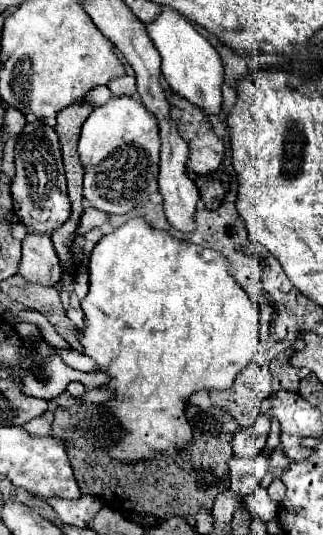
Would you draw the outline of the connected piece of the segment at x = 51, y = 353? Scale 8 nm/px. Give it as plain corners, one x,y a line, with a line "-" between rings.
43,337
23,341
23,349
25,349
25,355
19,359
17,369
19,369
19,377
21,377
19,387
25,395
39,397
39,399
45,399
45,401
53,401
55,397
59,397
67,389
67,385
71,381
81,381
87,389
101,387
103,383
109,381
109,375
103,373
103,371
99,371
99,373
81,373
81,371
69,367
67,363
63,363
63,359
59,355
59,349
49,345

